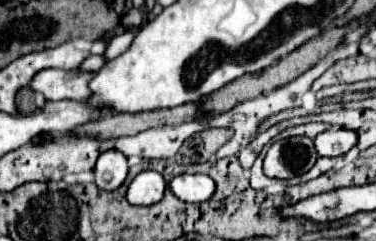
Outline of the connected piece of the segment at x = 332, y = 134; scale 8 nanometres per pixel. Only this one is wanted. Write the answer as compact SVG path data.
M328 129L314 139L316 153L320 157L338 157L348 153L356 145L358 137L350 129Z

